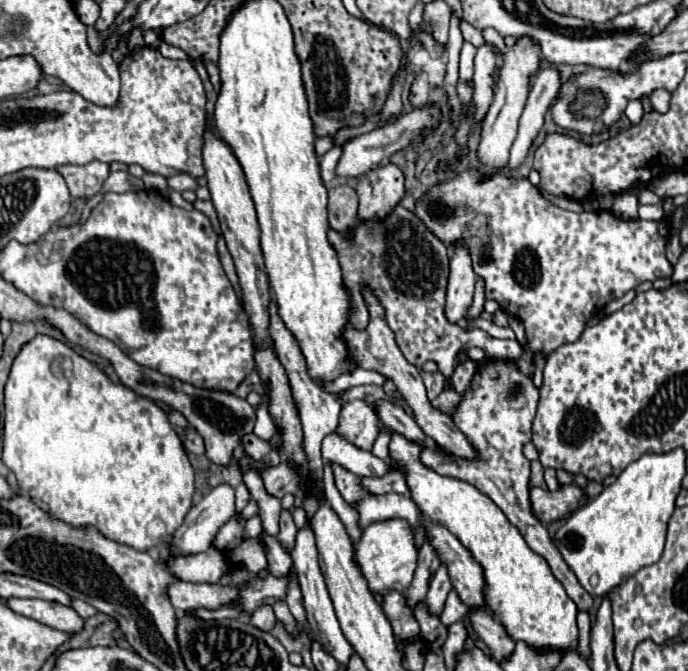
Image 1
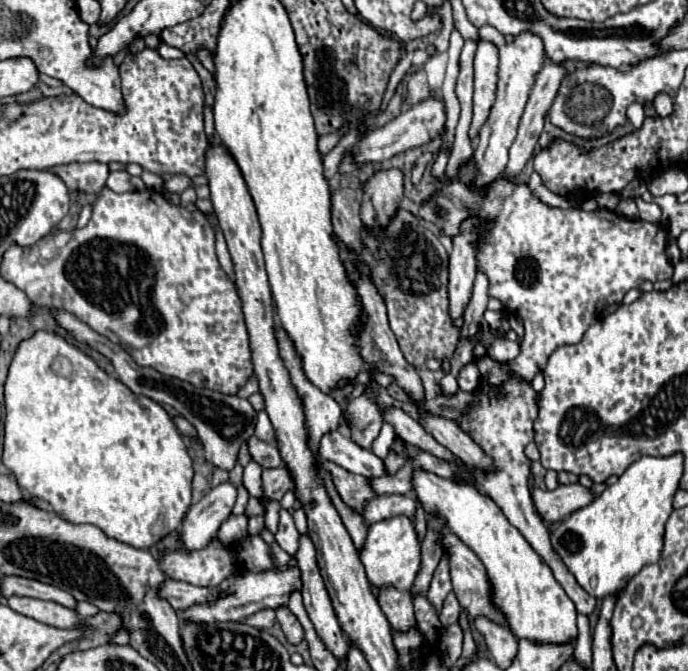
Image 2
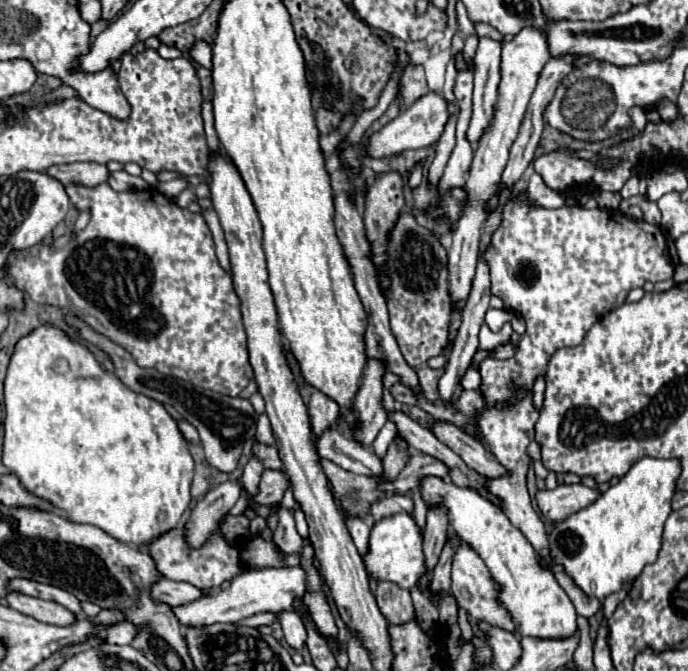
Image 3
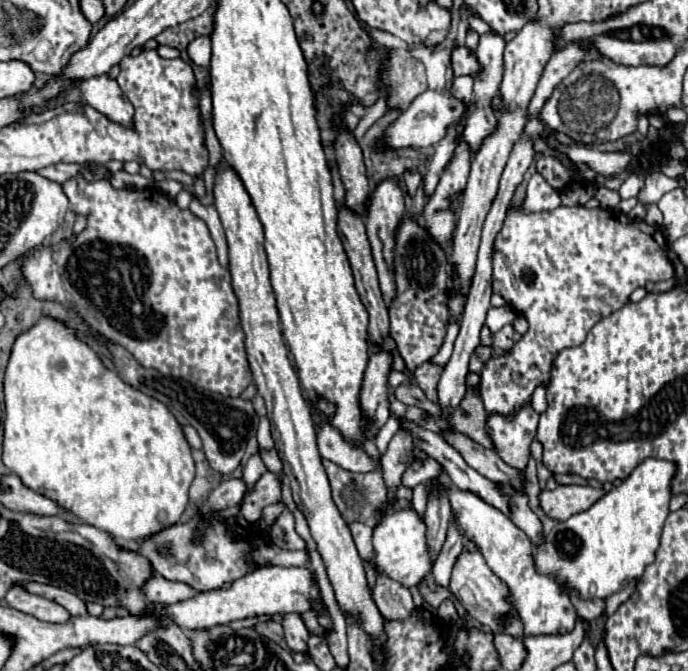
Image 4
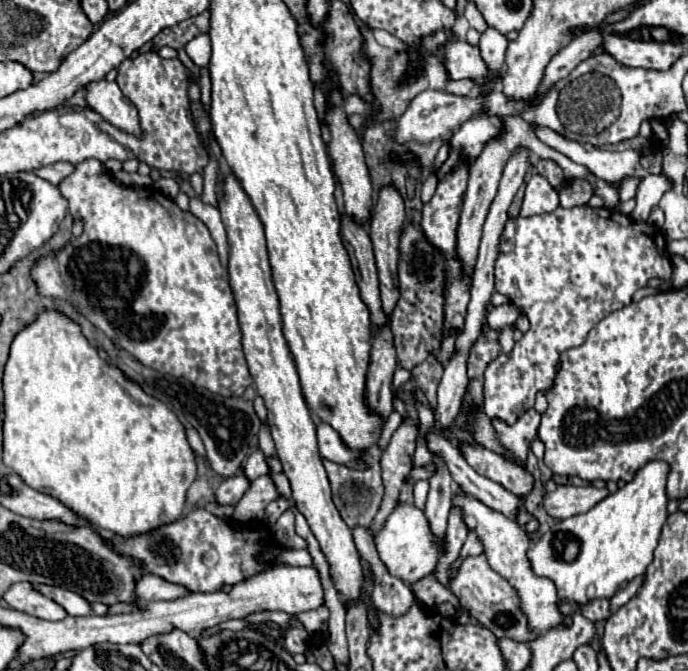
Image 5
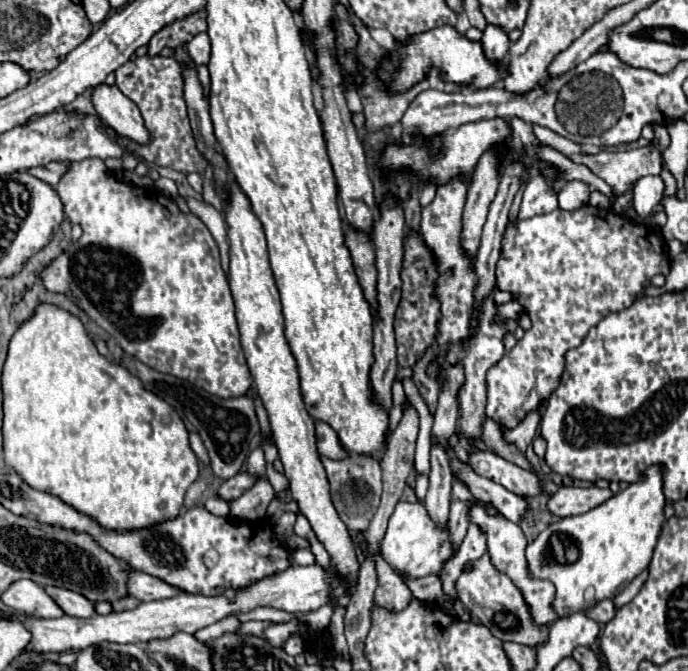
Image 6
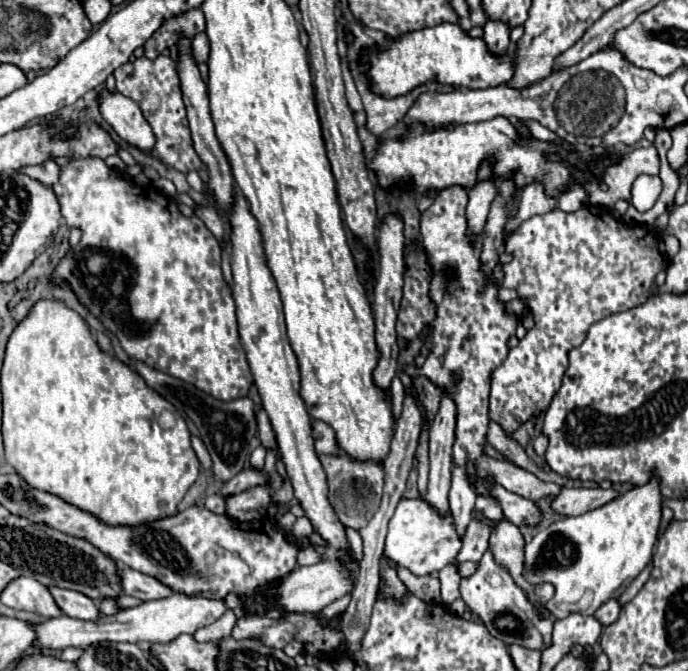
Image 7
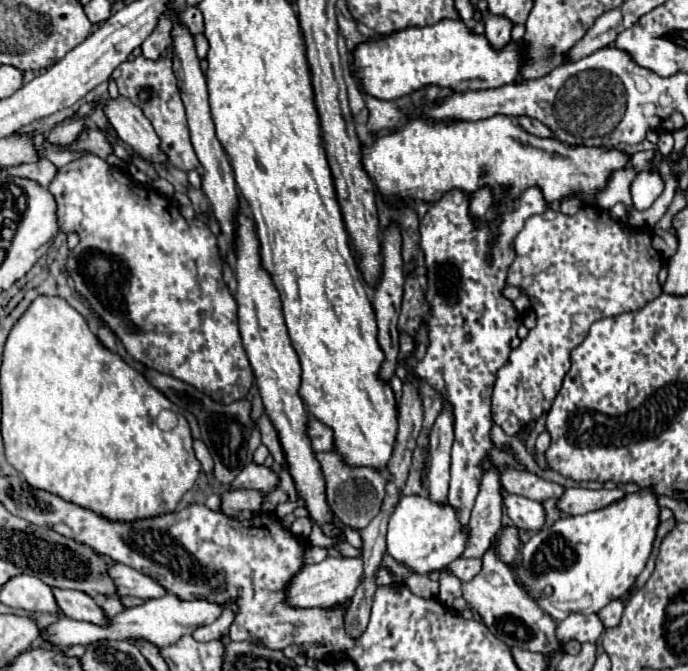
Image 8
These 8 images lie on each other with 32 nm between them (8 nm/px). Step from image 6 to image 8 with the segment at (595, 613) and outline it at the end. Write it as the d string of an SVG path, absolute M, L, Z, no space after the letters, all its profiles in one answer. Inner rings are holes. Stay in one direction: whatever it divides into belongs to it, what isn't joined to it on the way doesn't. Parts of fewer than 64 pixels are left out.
M614 600L614 602L608 602L602 610L598 610L598 618L602 620L602 624L606 628L612 628L612 626L616 626L620 622L622 610L624 610L624 602Z

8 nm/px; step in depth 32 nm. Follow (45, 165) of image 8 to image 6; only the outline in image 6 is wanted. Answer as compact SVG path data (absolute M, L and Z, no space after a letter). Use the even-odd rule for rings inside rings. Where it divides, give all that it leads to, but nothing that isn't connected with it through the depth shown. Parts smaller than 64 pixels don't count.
M50 162L46 166L38 166L38 168L32 168L28 172L32 176L36 176L36 178L40 178L40 180L52 184L52 186L56 186L60 182L62 174L66 174L66 170L68 170L68 164L64 164L64 162Z

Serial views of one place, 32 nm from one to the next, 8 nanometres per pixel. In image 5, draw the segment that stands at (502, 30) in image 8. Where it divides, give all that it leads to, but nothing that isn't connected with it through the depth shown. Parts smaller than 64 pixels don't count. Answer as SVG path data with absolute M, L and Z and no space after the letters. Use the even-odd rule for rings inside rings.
M488 28L482 36L480 36L480 54L482 54L482 60L486 62L490 70L490 80L483 85L476 85L479 89L479 93L490 92L496 83L502 78L502 72L504 72L504 52L506 52L506 46L508 46L508 40L504 34L500 34L498 30L494 28Z

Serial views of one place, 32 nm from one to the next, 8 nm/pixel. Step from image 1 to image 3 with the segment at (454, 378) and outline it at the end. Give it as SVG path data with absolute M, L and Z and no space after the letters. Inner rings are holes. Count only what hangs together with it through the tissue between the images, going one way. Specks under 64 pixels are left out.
M468 366L466 374L462 376L462 388L464 388L464 390L478 390L480 382L482 382L482 378L478 378L476 366Z

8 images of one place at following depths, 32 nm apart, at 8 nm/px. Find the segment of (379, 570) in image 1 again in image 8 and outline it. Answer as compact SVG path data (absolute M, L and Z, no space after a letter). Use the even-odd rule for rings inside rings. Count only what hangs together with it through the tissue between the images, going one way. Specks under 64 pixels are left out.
M404 496L400 498L390 522L388 522L388 540L386 552L398 562L410 568L416 574L430 574L446 568L454 562L468 540L468 526L458 522L454 516L454 508L450 504L440 506L422 496Z

